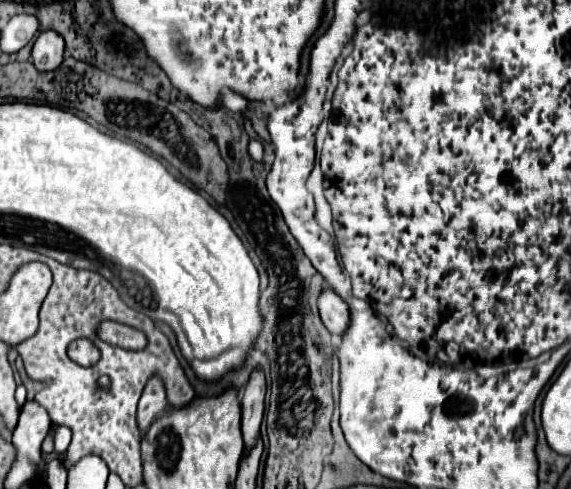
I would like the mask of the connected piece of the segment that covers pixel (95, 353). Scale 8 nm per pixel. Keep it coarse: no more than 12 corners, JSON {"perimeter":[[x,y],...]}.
{"perimeter":[[89,339],[67,347],[71,361],[91,367],[99,361],[99,349]]}

